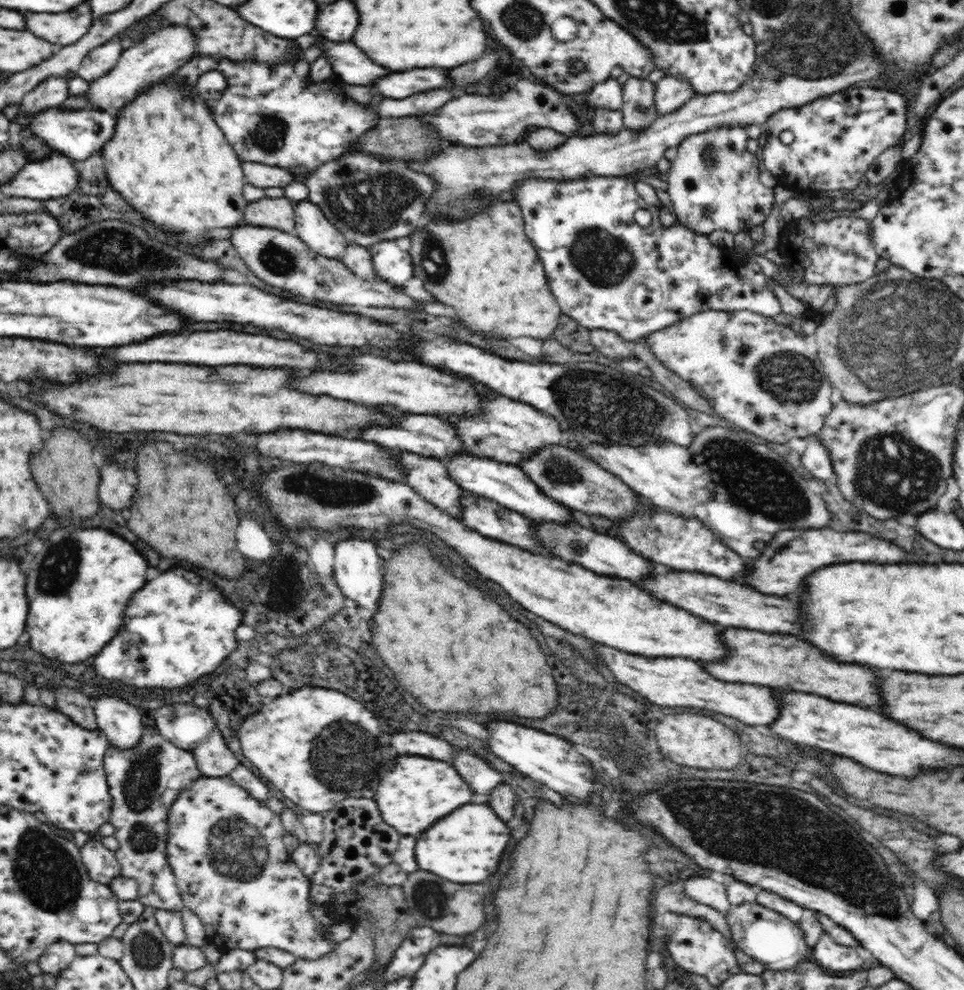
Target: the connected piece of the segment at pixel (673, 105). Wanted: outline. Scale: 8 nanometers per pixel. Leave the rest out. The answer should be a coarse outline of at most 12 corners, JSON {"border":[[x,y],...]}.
{"border":[[667,76],[655,82],[658,115],[674,112],[692,97],[691,86]]}

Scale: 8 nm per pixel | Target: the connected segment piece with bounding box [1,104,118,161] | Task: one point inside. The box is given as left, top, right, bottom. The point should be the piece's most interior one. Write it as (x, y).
(78, 134)

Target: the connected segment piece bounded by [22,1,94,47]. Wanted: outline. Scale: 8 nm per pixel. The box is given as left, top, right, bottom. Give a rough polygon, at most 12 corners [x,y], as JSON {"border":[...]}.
{"border":[[86,1],[66,12],[26,11],[24,29],[65,47],[94,19]]}

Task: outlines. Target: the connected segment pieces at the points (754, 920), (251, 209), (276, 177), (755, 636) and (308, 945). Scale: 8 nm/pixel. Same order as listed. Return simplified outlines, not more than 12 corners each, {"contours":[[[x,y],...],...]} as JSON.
{"contours":[[[757,903],[724,917],[732,944],[766,969],[790,970],[810,948],[797,923]],[[286,197],[247,204],[244,220],[296,234]],[[242,162],[245,182],[286,188],[293,181],[278,166]],[[724,628],[716,680],[876,706],[876,674],[796,636]],[[229,776],[169,808],[167,861],[221,951],[336,950],[279,814]]]}

